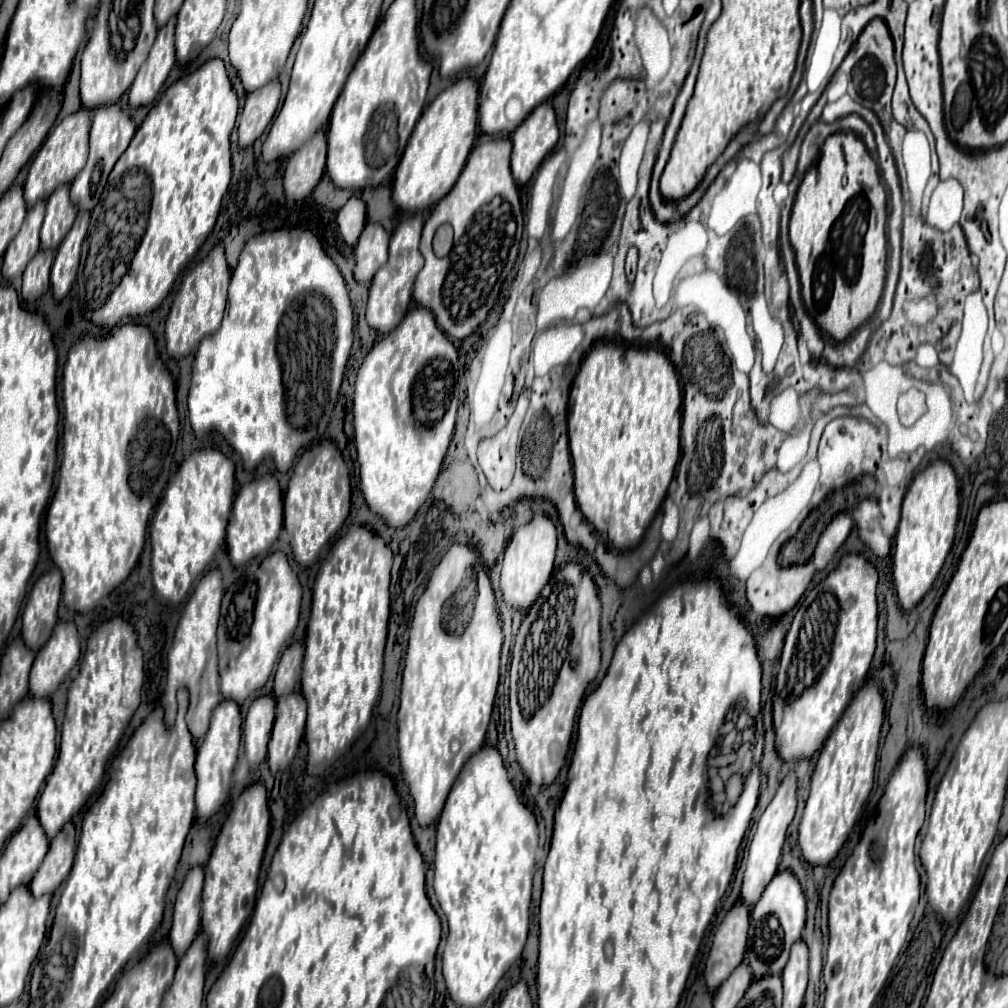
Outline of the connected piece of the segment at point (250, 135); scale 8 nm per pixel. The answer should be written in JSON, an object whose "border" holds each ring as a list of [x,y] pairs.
{"border":[[[277,80],[247,94],[245,108],[243,108],[243,114],[239,120],[239,128],[237,128],[241,148],[251,146],[265,132],[265,128],[269,126],[269,122],[277,110],[279,94],[281,94],[281,86]]]}

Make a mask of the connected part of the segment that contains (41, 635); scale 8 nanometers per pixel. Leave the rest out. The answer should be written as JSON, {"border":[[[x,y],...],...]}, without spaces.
{"border":[[[51,570],[35,582],[27,598],[27,604],[23,610],[21,636],[33,652],[41,650],[41,646],[51,638],[53,626],[59,620],[57,610],[61,600],[61,584],[63,584],[61,572]]]}

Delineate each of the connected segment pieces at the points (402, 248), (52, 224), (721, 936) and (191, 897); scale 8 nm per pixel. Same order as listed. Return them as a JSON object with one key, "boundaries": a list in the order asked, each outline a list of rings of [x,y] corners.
{"boundaries":[[[[415,214],[415,216],[405,216],[401,220],[401,224],[397,226],[397,230],[391,236],[391,244],[389,244],[389,260],[385,266],[379,268],[379,272],[375,274],[371,286],[369,286],[369,304],[367,304],[367,322],[373,330],[377,330],[377,334],[385,336],[391,334],[401,318],[407,314],[409,306],[411,306],[411,292],[413,292],[413,282],[423,266],[423,258],[419,252],[419,240],[421,240],[421,230],[423,230],[423,216]]],[[[59,186],[47,200],[47,214],[41,228],[41,250],[57,250],[65,234],[71,230],[77,208],[69,198],[69,188]]],[[[735,904],[723,922],[719,924],[713,946],[709,952],[709,962],[705,966],[705,984],[707,992],[717,992],[721,982],[741,964],[747,946],[747,928],[749,928],[749,908],[745,904]]],[[[191,868],[185,876],[185,882],[175,898],[173,910],[173,928],[169,934],[169,942],[181,958],[185,950],[189,950],[189,942],[199,934],[201,928],[201,890],[203,890],[203,868]]]]}

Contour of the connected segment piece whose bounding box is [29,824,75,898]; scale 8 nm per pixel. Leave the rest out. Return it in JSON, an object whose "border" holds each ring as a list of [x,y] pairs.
{"border":[[[65,824],[61,834],[51,840],[49,854],[45,856],[45,862],[37,870],[33,882],[29,884],[29,890],[35,898],[41,894],[53,894],[61,882],[69,876],[69,870],[73,866],[75,858],[75,828],[73,824]]]}

